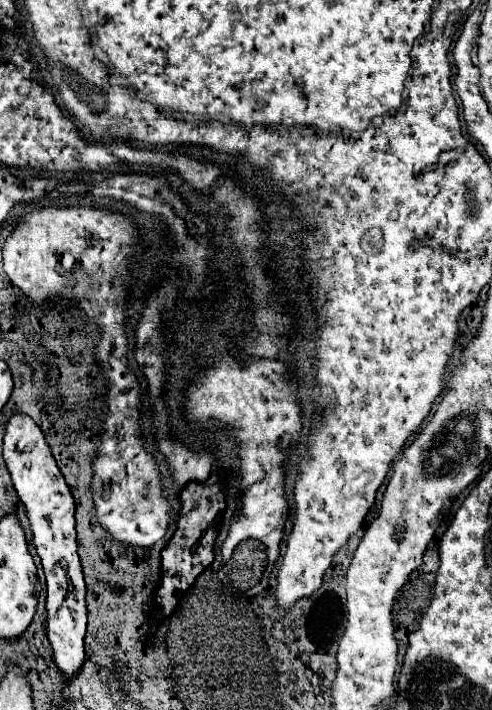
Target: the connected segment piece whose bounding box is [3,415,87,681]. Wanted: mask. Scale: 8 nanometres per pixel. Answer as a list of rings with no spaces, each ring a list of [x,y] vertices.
[[[13,415],[7,423],[3,439],[3,459],[13,479],[13,487],[25,505],[27,519],[33,531],[33,543],[41,557],[43,573],[47,579],[47,639],[53,649],[53,663],[61,671],[65,681],[71,681],[79,667],[85,663],[85,581],[81,573],[81,561],[77,555],[77,533],[75,533],[75,501],[73,495],[51,455],[51,449],[27,415]]]

